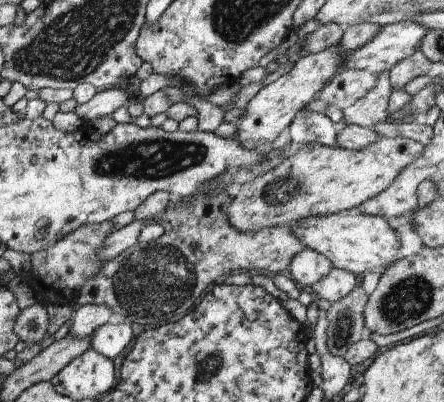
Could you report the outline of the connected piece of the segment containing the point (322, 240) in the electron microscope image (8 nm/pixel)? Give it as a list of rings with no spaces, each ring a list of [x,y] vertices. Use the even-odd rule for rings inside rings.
[[[341,211],[332,215],[305,217],[291,224],[292,232],[305,247],[328,258],[335,268],[346,270],[363,277],[365,270],[377,266],[389,266],[395,261],[395,254],[400,248],[400,240],[379,215],[367,215],[361,212]]]

